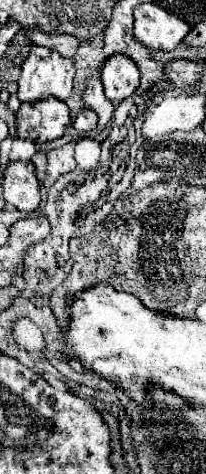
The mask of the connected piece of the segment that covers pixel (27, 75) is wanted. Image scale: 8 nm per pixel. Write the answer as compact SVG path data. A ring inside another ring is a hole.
M33 47L29 59L21 65L17 97L21 103L33 103L47 97L65 101L73 89L75 65L47 47Z

